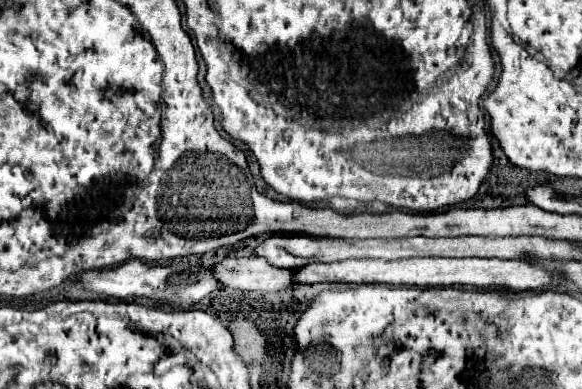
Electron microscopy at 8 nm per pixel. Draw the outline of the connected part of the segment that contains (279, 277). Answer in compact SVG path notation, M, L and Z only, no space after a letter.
M262 257L224 259L214 267L214 275L224 287L240 291L276 293L294 285L294 269L274 267Z

